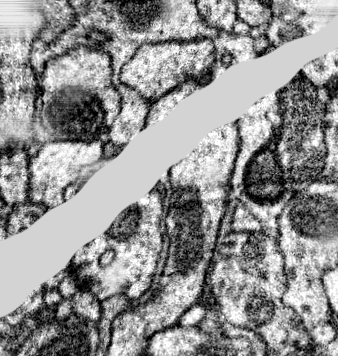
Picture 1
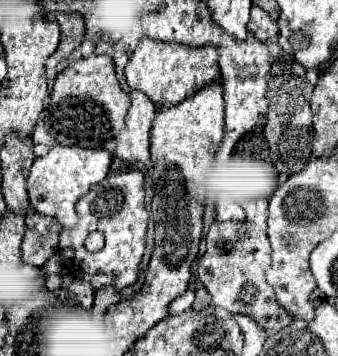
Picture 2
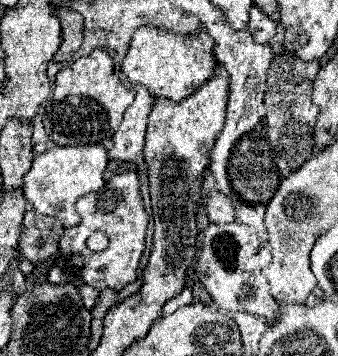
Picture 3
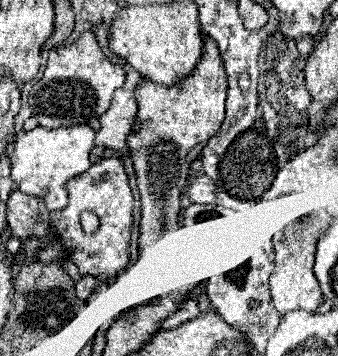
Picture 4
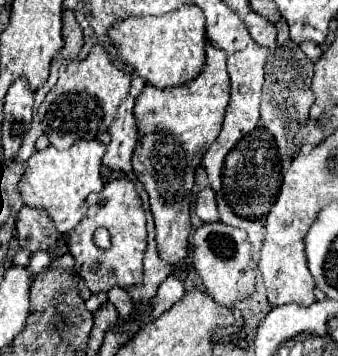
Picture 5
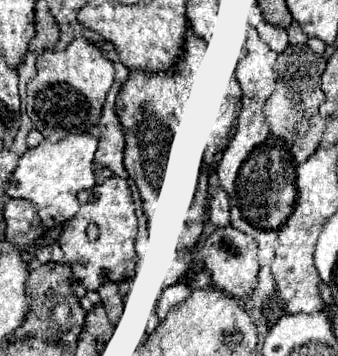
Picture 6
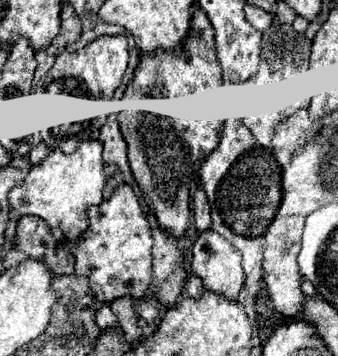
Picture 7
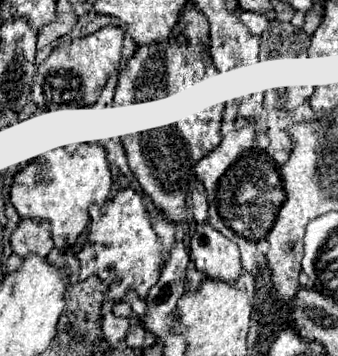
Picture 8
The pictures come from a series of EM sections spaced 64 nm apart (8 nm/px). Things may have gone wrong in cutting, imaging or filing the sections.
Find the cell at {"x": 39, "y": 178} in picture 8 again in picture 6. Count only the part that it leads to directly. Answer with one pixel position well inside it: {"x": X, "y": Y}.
{"x": 52, "y": 174}

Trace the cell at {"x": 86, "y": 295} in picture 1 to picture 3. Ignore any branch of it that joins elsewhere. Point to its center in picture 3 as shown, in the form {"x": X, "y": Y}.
{"x": 89, "y": 295}

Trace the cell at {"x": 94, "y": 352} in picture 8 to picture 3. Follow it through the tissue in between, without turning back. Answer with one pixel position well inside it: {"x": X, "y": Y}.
{"x": 50, "y": 328}

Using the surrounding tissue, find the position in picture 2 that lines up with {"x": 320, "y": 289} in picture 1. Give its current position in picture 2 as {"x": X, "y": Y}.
{"x": 307, "y": 273}

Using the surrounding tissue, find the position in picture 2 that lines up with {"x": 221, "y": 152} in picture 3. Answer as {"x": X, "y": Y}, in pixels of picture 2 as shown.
{"x": 221, "y": 152}

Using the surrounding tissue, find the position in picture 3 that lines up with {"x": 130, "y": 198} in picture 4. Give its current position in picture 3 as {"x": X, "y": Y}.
{"x": 143, "y": 219}

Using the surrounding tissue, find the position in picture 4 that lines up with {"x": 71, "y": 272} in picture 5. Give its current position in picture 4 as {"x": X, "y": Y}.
{"x": 62, "y": 257}

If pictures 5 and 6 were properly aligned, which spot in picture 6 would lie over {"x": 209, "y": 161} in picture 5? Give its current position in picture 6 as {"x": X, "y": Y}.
{"x": 226, "y": 168}

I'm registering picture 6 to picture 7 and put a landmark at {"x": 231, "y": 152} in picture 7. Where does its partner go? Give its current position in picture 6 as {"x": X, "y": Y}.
{"x": 244, "y": 145}

